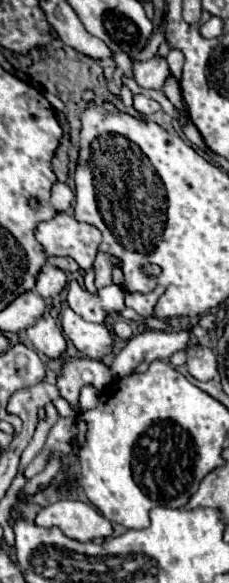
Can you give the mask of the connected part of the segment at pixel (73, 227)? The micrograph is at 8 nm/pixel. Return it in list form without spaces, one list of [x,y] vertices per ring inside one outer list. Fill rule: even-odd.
[[[59,212],[49,222],[39,224],[35,236],[47,250],[47,256],[73,256],[85,272],[92,268],[101,244],[101,232],[97,228],[77,222],[67,212]]]

